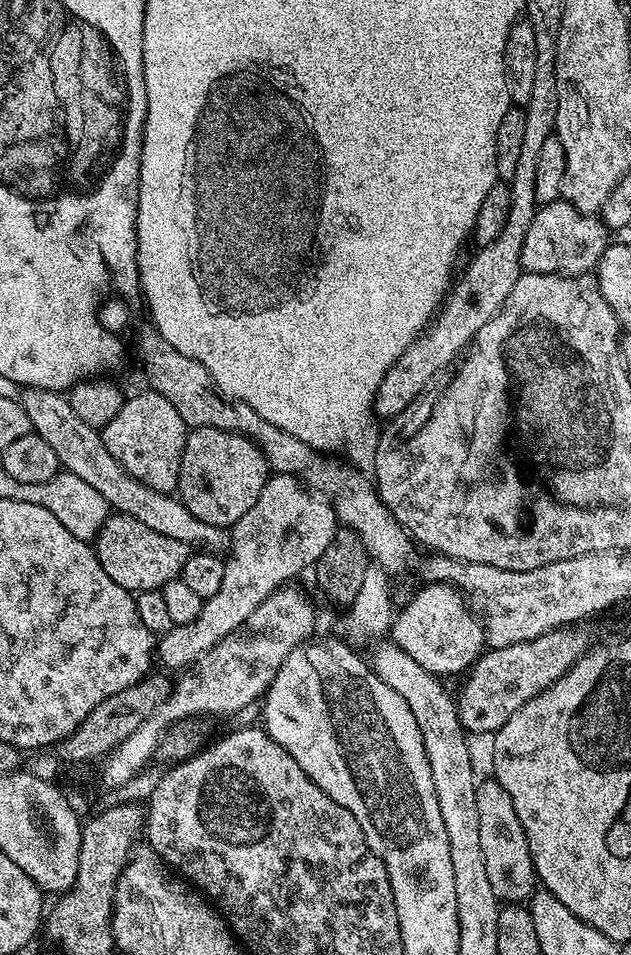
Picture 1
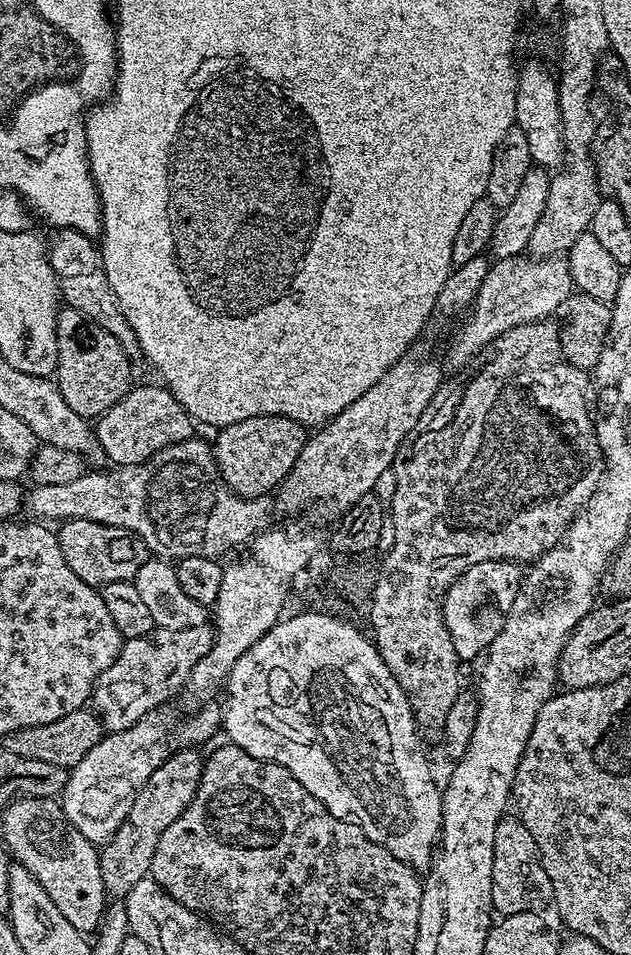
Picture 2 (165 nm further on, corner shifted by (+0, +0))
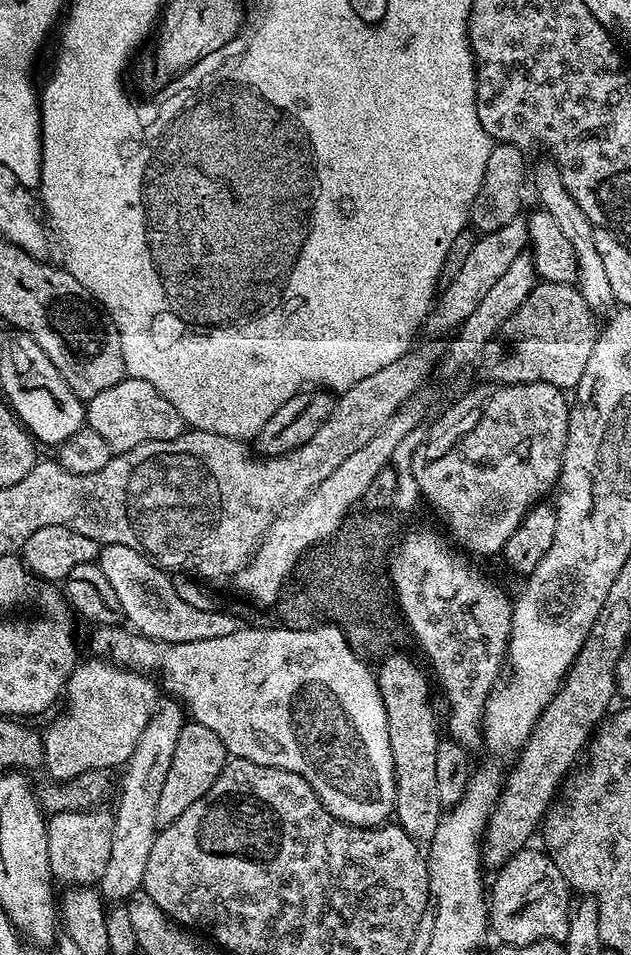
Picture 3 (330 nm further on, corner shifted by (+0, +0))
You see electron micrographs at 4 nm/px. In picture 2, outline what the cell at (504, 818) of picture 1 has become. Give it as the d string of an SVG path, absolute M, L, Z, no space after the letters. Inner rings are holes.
M505 815L494 830L494 868L492 870L492 906L500 916L540 912L553 903L550 878L540 865L530 830L515 815Z

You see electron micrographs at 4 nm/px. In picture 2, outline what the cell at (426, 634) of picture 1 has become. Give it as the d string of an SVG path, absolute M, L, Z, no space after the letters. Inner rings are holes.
M491 560L471 564L455 582L445 587L440 613L444 619L444 629L450 634L450 642L454 642L454 650L460 655L461 661L468 662L476 655L479 657L487 653L494 638L498 638L502 626L506 626L510 606L514 606L521 579L522 568L519 563Z

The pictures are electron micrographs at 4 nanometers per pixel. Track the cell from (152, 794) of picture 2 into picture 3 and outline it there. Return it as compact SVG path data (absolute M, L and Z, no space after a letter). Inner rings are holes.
M195 722L185 723L181 733L178 734L174 758L170 764L166 782L163 783L162 796L158 800L158 825L173 824L178 817L186 814L186 810L190 810L190 806L194 806L194 802L202 798L202 794L206 794L210 786L214 786L218 774L222 774L224 765L229 759L222 738L218 738L218 734L210 730L210 726L202 726Z

